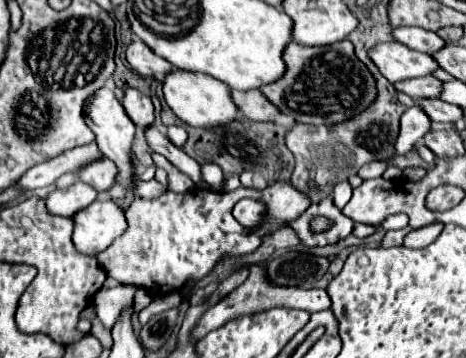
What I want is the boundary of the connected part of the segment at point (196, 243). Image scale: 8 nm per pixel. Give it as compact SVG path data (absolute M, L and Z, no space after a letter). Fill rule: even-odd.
M287 181L273 183L261 191L247 187L239 187L229 193L215 193L207 189L193 189L187 193L165 191L155 199L135 199L125 211L129 223L125 235L115 239L115 243L101 251L97 259L103 271L123 285L145 287L153 295L157 295L157 291L178 291L187 279L205 277L221 257L255 251L261 245L261 235L271 233L285 221L299 217L309 205L309 195L297 191ZM243 197L251 197L267 205L271 211L267 227L249 231L235 221L231 211L233 205Z

